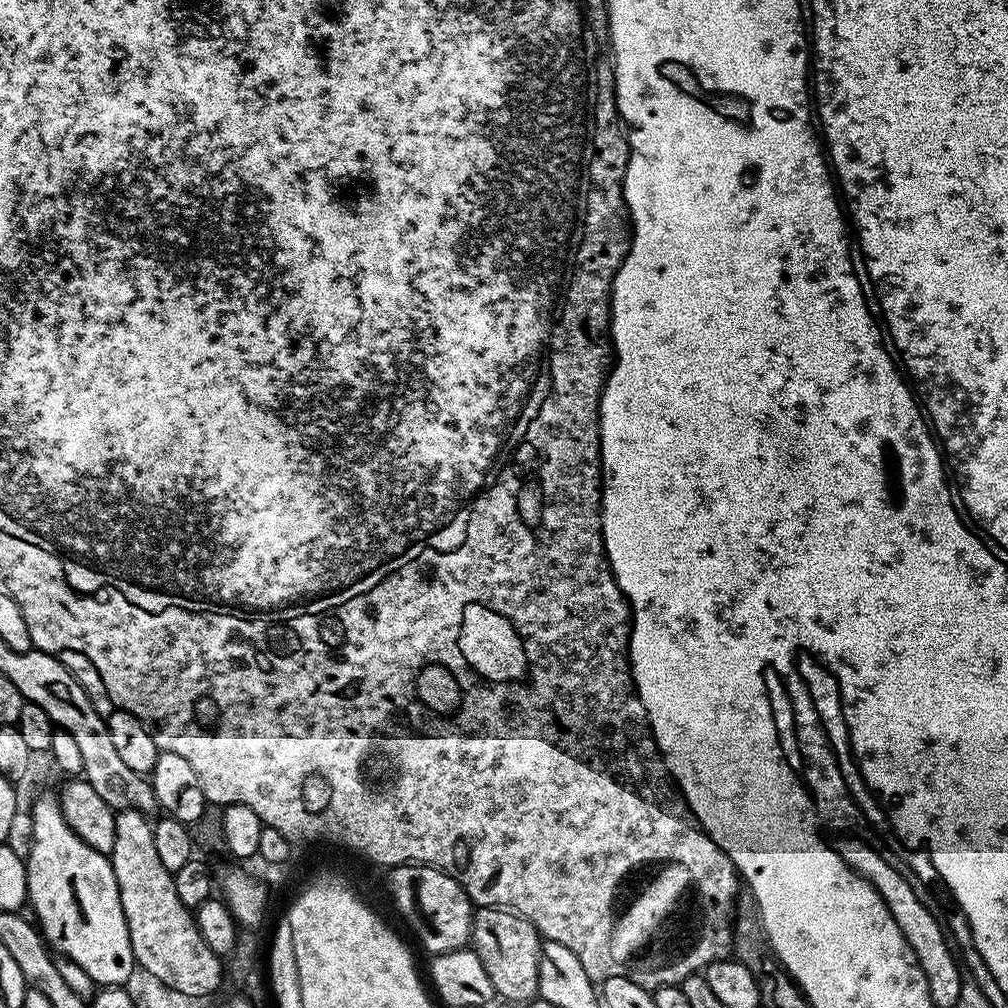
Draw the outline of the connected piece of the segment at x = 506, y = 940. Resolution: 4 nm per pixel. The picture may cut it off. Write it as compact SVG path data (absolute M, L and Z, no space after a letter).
M477 907L472 914L472 938L470 941L472 951L482 958L482 967L486 974L490 974L490 982L494 982L494 990L502 1001L509 1000L512 1004L524 1004L537 999L540 987L538 986L538 966L540 965L540 950L542 937L534 925L526 917L518 916L507 908Z

